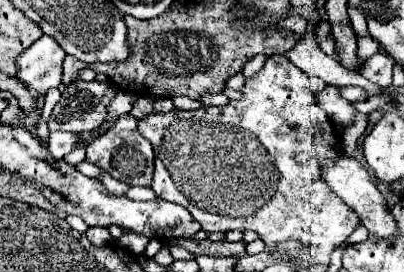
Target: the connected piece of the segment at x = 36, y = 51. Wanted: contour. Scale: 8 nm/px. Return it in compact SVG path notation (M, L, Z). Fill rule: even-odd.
M42 36L16 58L16 80L38 94L62 84L62 60L66 52L50 36Z

